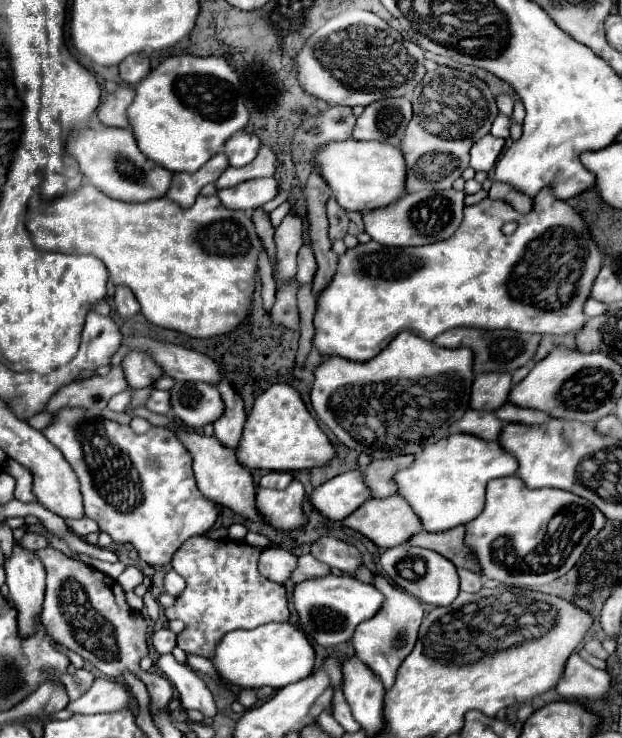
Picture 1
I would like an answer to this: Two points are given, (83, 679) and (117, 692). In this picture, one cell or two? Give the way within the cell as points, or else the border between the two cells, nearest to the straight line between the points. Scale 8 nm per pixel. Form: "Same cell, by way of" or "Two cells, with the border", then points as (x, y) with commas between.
Two cells, with the border (69, 702), (76, 701), (81, 695), (84, 695), (95, 682), (98, 674)

